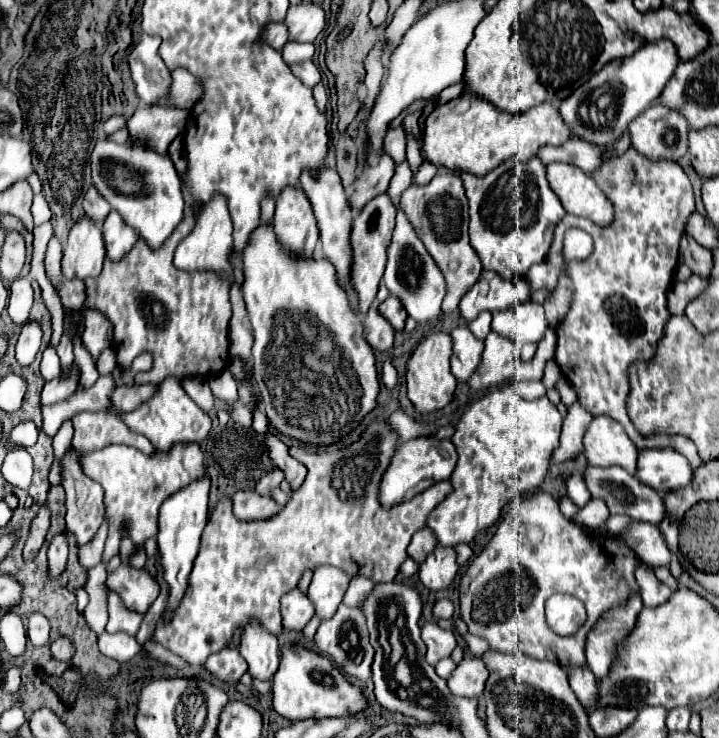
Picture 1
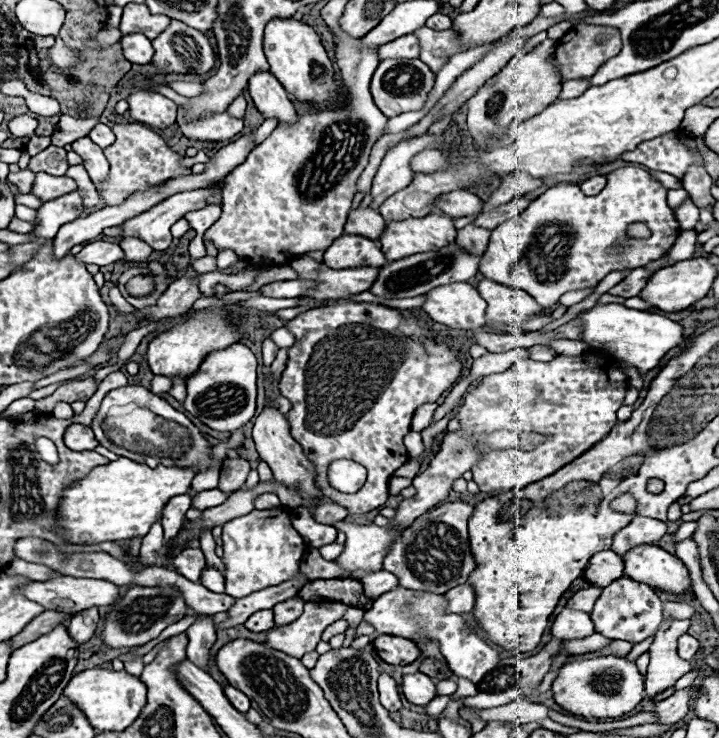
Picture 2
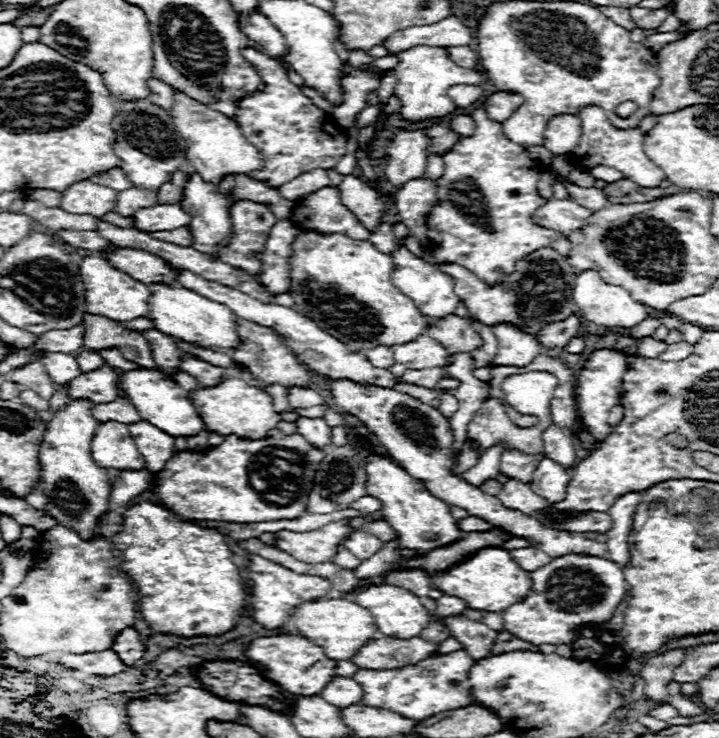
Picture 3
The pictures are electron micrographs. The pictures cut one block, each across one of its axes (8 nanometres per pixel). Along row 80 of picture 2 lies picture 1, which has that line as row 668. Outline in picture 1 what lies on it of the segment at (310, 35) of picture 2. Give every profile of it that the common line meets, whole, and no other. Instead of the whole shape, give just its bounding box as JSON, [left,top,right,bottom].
[272,648,368,722]

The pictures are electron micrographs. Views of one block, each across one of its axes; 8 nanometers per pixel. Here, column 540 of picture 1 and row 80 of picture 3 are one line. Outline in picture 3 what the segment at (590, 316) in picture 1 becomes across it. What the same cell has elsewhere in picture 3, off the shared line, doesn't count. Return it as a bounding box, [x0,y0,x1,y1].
[236,48,346,188]

